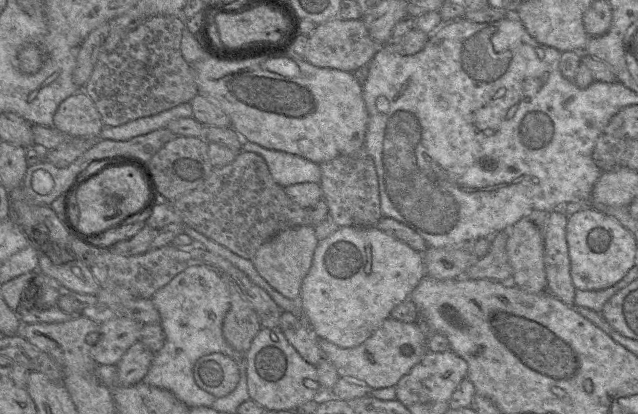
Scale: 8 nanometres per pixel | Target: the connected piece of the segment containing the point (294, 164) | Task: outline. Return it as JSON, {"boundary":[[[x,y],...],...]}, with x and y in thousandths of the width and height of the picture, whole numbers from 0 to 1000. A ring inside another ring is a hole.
{"boundary":[[[382,341],[379,365],[409,377],[429,437],[442,452],[478,440],[502,444],[502,403],[483,384],[445,365],[418,360],[390,341]]]}

